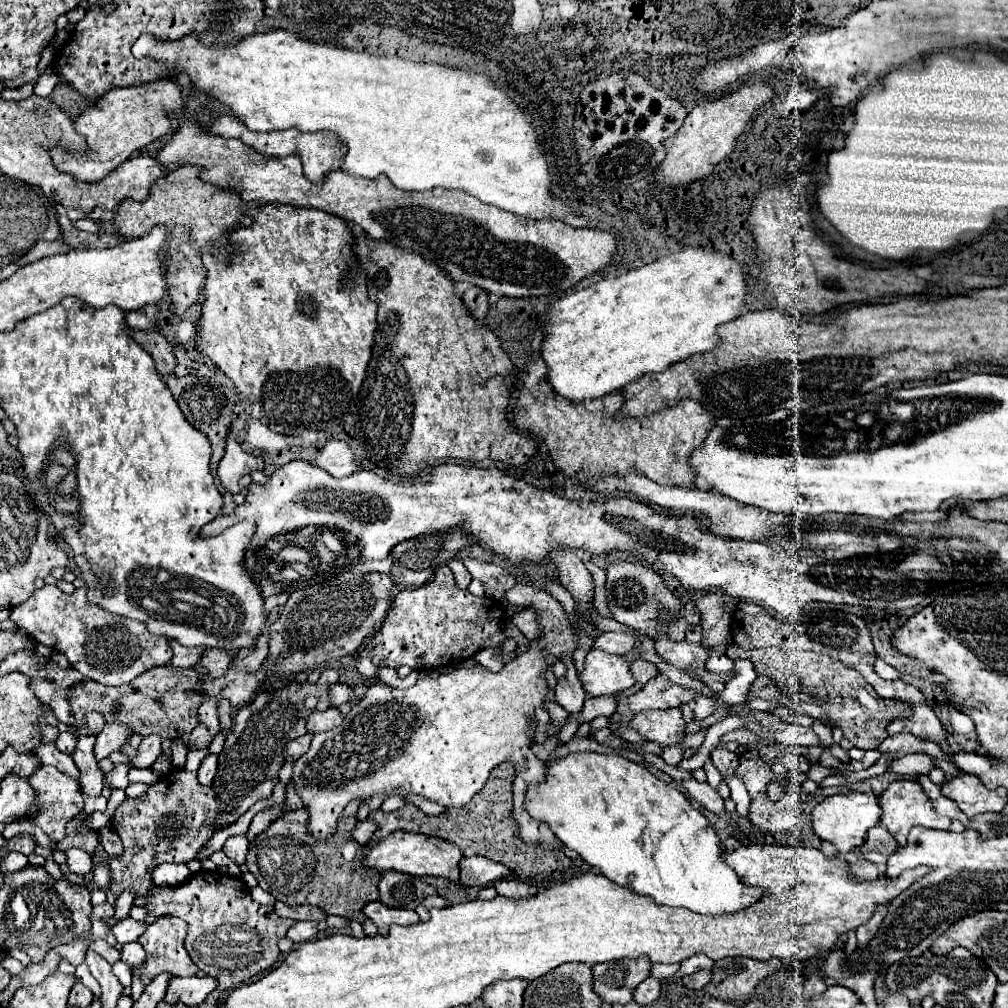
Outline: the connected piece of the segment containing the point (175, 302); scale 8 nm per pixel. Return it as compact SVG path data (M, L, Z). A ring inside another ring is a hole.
M184 165L180 169L174 169L172 173L168 173L166 177L162 177L160 181L156 181L152 185L152 191L148 195L146 201L132 201L126 199L124 203L118 205L116 215L114 215L114 229L120 237L131 240L141 237L150 232L154 225L164 225L166 227L166 245L164 245L164 257L162 257L162 275L166 279L168 285L168 299L172 303L172 311L176 315L182 315L196 299L198 293L206 281L206 269L202 269L202 251L208 249L210 241L218 237L218 229L230 229L230 225L244 225L244 219L248 219L248 203L244 203L238 193L228 191L228 189L218 189L214 185L208 185L206 181L202 181L198 177L200 169L192 167L192 165Z

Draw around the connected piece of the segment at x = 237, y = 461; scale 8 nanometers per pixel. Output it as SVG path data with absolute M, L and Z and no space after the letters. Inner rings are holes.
M228 439L226 453L224 453L224 457L218 465L218 477L220 477L222 487L230 493L238 493L240 491L240 487L238 487L240 477L252 473L254 469L262 471L264 461L256 455L250 455L246 451L242 451L242 447L234 439Z

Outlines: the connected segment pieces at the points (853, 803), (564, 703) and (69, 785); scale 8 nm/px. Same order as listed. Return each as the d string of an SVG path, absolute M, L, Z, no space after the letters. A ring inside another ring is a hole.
M856 791L830 795L822 803L818 803L812 811L812 823L814 823L816 835L836 845L836 849L842 855L848 855L854 849L858 849L864 843L868 829L880 823L880 817L882 817L882 809L880 809L878 797L874 793L856 793Z
M562 655L560 661L566 665L566 675L562 679L558 679L556 683L556 703L560 707L564 707L572 717L578 715L582 711L582 705L584 705L584 699L586 699L586 693L578 681L578 675L576 675L576 669L574 669L574 663L568 655Z
M40 765L32 777L28 779L32 789L36 791L36 805L38 805L38 813L36 815L30 815L28 819L38 825L40 829L44 829L48 833L50 839L54 841L62 841L64 839L64 829L66 829L66 823L78 813L82 811L84 807L84 801L82 801L82 795L78 793L80 785L76 779L60 773L56 767L46 767L46 765Z

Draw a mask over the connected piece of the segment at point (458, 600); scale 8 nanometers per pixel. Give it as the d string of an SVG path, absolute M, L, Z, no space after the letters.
M448 565L436 569L436 575L422 587L400 591L384 625L362 643L354 661L368 657L376 667L408 665L414 671L434 669L464 661L484 647L500 647L506 639L502 631L504 609L488 597L474 597L468 589L458 589Z

